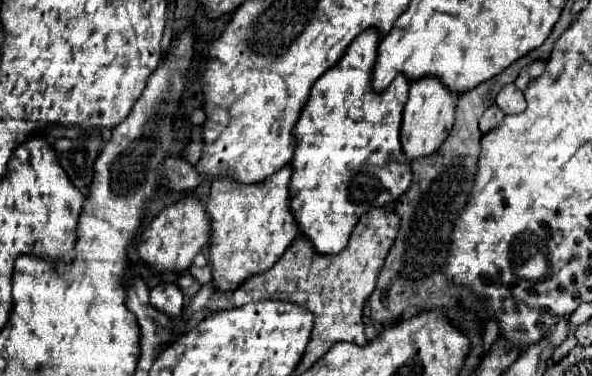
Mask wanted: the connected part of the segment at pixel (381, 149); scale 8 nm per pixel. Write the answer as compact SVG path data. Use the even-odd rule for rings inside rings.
M376 27L366 29L360 37L356 37L346 49L340 63L328 69L312 87L310 99L298 119L296 125L296 151L292 157L292 181L290 181L290 201L300 231L310 237L314 249L322 255L340 253L348 237L360 219L360 215L368 213L374 207L382 207L384 203L396 201L404 191L408 191L412 183L410 161L400 147L400 123L402 109L408 99L410 81L406 75L396 75L390 87L384 91L374 91L370 87L376 49L380 43L380 33Z

